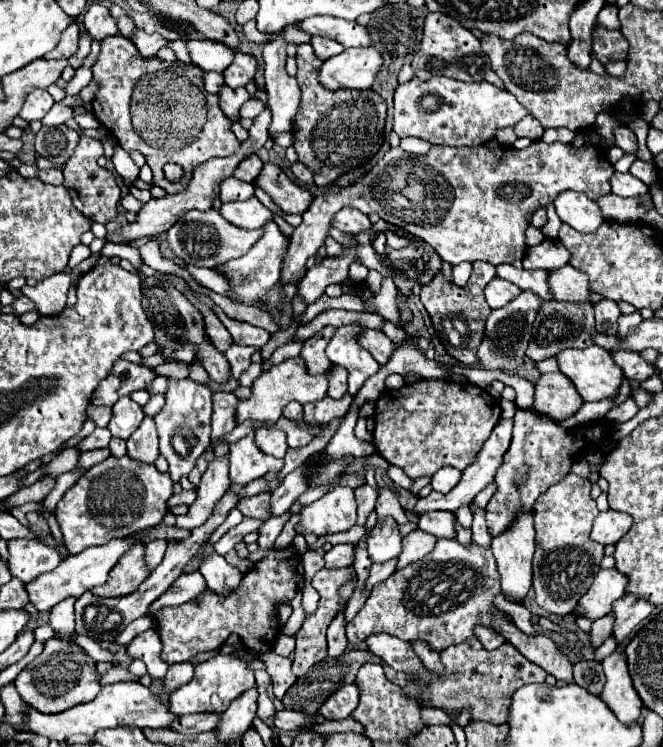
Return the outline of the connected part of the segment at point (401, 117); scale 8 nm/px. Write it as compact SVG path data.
M434 76L430 80L412 78L410 82L404 82L394 92L394 132L400 138L416 136L422 140L428 140L430 144L444 144L444 146L480 146L494 138L494 132L498 128L514 126L518 120L526 116L526 108L516 100L514 94L510 94L504 88L498 88L486 80L482 82L460 82L446 76Z

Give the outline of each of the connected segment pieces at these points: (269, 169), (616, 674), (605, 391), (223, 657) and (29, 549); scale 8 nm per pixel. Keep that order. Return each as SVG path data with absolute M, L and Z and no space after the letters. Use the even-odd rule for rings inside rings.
M264 164L262 172L254 180L254 186L264 190L274 200L274 204L286 214L304 214L312 202L312 194L304 186L294 184L274 164Z
M612 652L608 658L602 660L602 666L606 674L606 684L600 698L620 718L622 724L630 726L638 722L638 716L642 712L642 700L632 686L626 656L622 652Z
M600 346L562 350L562 354L554 358L558 370L574 382L578 394L586 402L610 398L622 384L622 370L612 362L610 352Z
M244 652L244 656L234 654L216 654L214 658L196 664L194 678L170 692L170 710L178 716L192 712L224 712L234 698L238 698L244 690L254 686L254 672L250 670L250 662L254 660L252 652Z
M10 540L8 550L10 574L22 584L34 582L34 578L54 570L62 562L58 552L38 540Z

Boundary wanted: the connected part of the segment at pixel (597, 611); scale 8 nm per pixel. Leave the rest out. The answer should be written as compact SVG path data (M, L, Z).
M604 568L596 574L594 584L578 604L586 618L596 620L606 616L612 610L612 604L622 596L626 596L626 576L616 568Z

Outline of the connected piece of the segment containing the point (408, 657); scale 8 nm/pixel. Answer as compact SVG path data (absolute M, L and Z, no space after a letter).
M372 634L366 638L366 646L372 654L380 656L388 666L392 666L398 672L414 672L422 670L422 662L412 652L408 642L402 642L400 638L388 636L388 634Z

